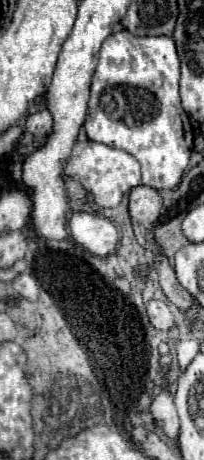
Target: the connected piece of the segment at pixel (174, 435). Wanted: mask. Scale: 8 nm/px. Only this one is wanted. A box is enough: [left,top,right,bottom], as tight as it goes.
[152,391,180,441]

